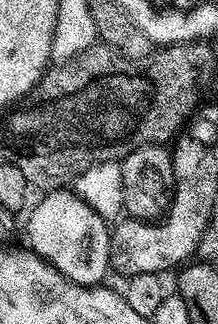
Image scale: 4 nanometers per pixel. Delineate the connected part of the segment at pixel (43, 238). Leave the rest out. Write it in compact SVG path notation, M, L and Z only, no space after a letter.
M70 190L48 191L27 219L27 243L34 254L76 287L102 284L111 266L111 231L108 220L96 214Z

